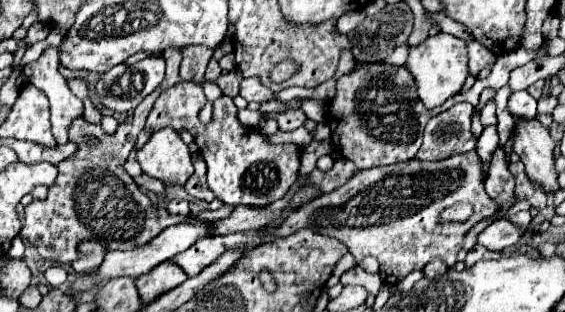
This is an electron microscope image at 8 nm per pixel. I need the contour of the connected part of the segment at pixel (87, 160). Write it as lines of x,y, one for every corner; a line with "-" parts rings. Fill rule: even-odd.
164,50
166,60
166,76
164,82
148,96
140,106
136,106
132,122
126,126
118,126
114,134
104,134
100,124
92,124
78,116
68,128
68,140
78,146
78,150
62,160
58,168
56,182
48,188
48,196
44,200
32,200
26,206
26,218
20,232
20,238
32,244
44,260
56,264
72,264
78,258
78,244
84,240
96,240
106,250
126,250
148,244
160,230
184,222
188,218
176,218
168,214
166,208
154,208
148,196
140,190
134,178
124,170
124,162
136,146
138,132
146,126
146,116
154,106
156,98
162,90
174,86
180,76
180,50
-
84,134
92,134
100,138
100,146
88,148
82,140

